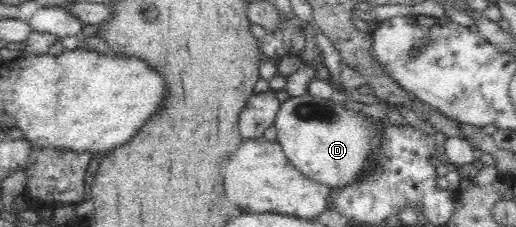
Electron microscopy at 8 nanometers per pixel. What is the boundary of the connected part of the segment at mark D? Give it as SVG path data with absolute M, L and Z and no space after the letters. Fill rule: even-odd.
M308 91L298 97L289 97L278 105L272 125L276 128L276 142L282 146L288 161L302 174L314 181L319 181L331 189L350 185L356 177L364 173L364 167L370 165L370 155L380 147L380 136L384 122L370 126L371 117L364 112L350 111L342 106L342 99L322 99L310 95Z

